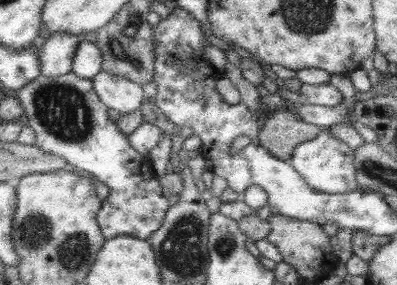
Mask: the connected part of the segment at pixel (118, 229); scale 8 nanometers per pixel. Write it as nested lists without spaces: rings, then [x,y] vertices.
[[[72,71],[59,76],[41,74],[35,81],[16,90],[16,99],[25,110],[23,121],[37,132],[36,144],[44,152],[59,155],[73,169],[87,176],[97,178],[110,188],[109,195],[102,202],[102,210],[98,213],[98,222],[103,235],[108,240],[120,235],[135,236],[147,240],[161,229],[168,211],[172,208],[172,198],[163,196],[163,186],[151,170],[147,156],[141,155],[131,145],[129,136],[119,129],[117,123],[109,117],[109,107],[100,99],[95,91],[92,79],[85,79]]]

